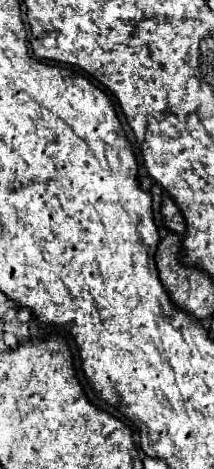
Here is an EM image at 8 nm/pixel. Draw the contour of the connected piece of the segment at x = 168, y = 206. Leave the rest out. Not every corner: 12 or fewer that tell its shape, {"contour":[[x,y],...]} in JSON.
{"contour":[[169,195],[161,201],[163,223],[171,233],[185,233],[185,219]]}

